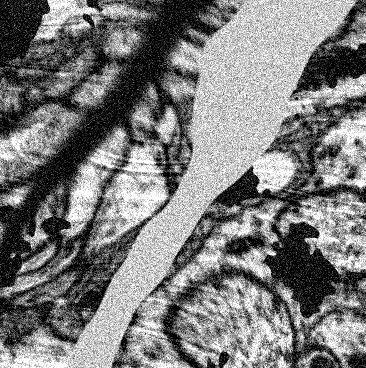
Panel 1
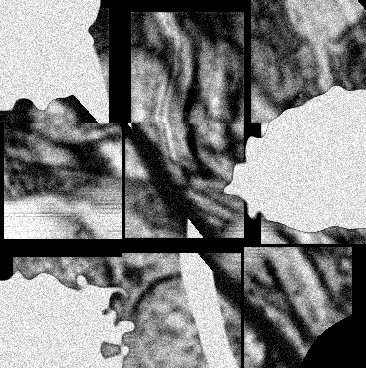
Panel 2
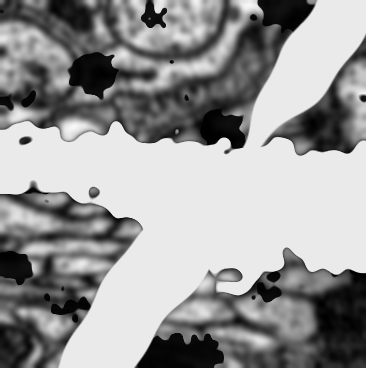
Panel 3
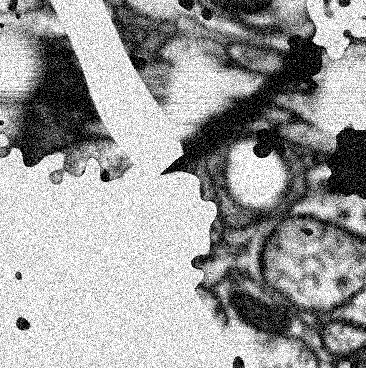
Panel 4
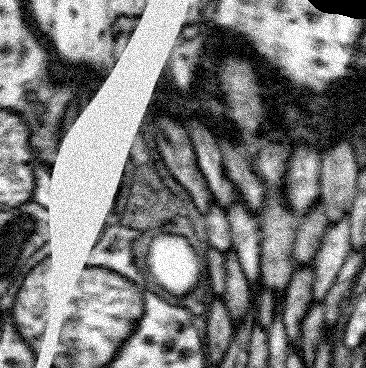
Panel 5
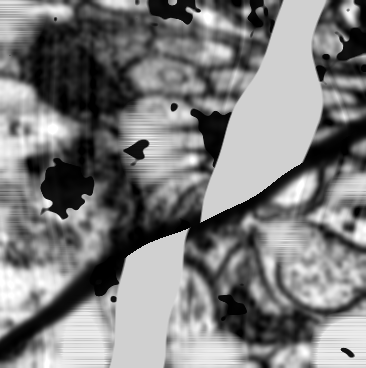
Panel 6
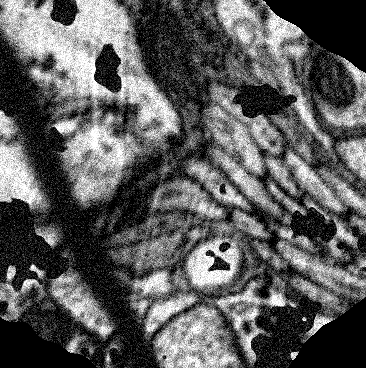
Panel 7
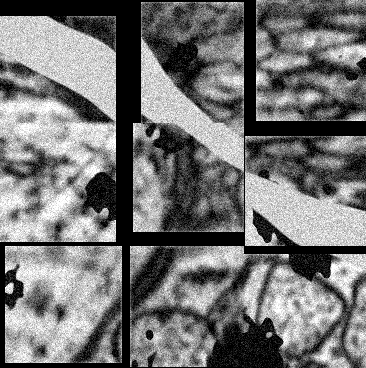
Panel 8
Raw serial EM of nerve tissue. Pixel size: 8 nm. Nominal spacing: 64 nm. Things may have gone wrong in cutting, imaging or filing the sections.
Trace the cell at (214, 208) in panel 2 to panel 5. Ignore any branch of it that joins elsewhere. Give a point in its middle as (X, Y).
(235, 301)

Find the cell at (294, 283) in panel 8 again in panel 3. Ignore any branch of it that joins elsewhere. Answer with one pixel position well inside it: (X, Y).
(18, 60)

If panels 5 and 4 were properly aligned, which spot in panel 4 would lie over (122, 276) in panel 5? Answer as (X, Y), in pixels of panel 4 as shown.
(276, 234)

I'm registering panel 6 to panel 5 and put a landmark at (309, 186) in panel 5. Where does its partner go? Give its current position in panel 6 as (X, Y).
(156, 103)

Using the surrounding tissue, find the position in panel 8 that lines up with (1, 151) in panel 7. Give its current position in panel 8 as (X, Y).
(10, 345)

